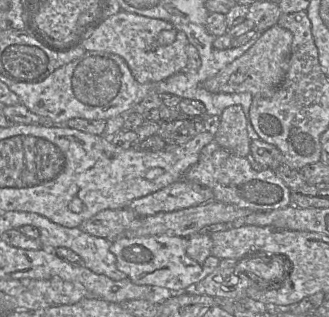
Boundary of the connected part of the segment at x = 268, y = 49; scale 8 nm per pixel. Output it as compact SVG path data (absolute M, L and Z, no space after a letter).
M276 24L260 33L251 48L217 75L202 82L201 87L211 93L248 92L253 96L270 97L285 78L289 67L292 42L292 33Z

